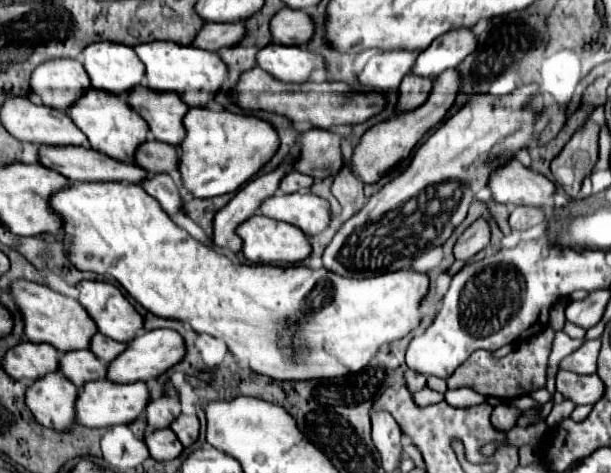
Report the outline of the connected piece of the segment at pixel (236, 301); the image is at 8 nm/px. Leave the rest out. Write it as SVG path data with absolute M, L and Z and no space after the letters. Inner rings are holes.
M71 182L67 188L61 188L55 194L51 194L49 206L51 206L51 210L55 214L61 216L61 220L63 220L63 228L61 228L63 234L71 238L69 246L65 248L65 254L67 254L69 262L77 270L95 272L95 274L101 274L101 276L107 276L107 274L113 276L129 292L129 296L135 298L145 310L149 310L149 312L153 312L155 316L161 316L161 318L173 318L173 320L179 320L183 324L187 322L195 332L205 332L209 336L221 338L227 344L229 352L241 364L247 364L251 370L255 370L259 374L265 374L265 376L269 376L273 380L335 378L335 376L343 376L343 374L349 374L349 372L359 372L373 358L373 354L379 350L379 346L403 338L421 320L419 302L427 294L427 288L429 288L429 278L425 274L411 272L411 270L397 270L397 272L387 272L387 274L373 276L373 278L345 278L345 276L339 276L339 274L335 274L331 270L325 270L325 268L269 266L269 264L233 264L227 256L217 254L211 246L205 246L205 244L197 242L185 230L175 226L173 220L159 206L159 202L155 202L155 198L151 198L139 184L125 184L125 182Z

